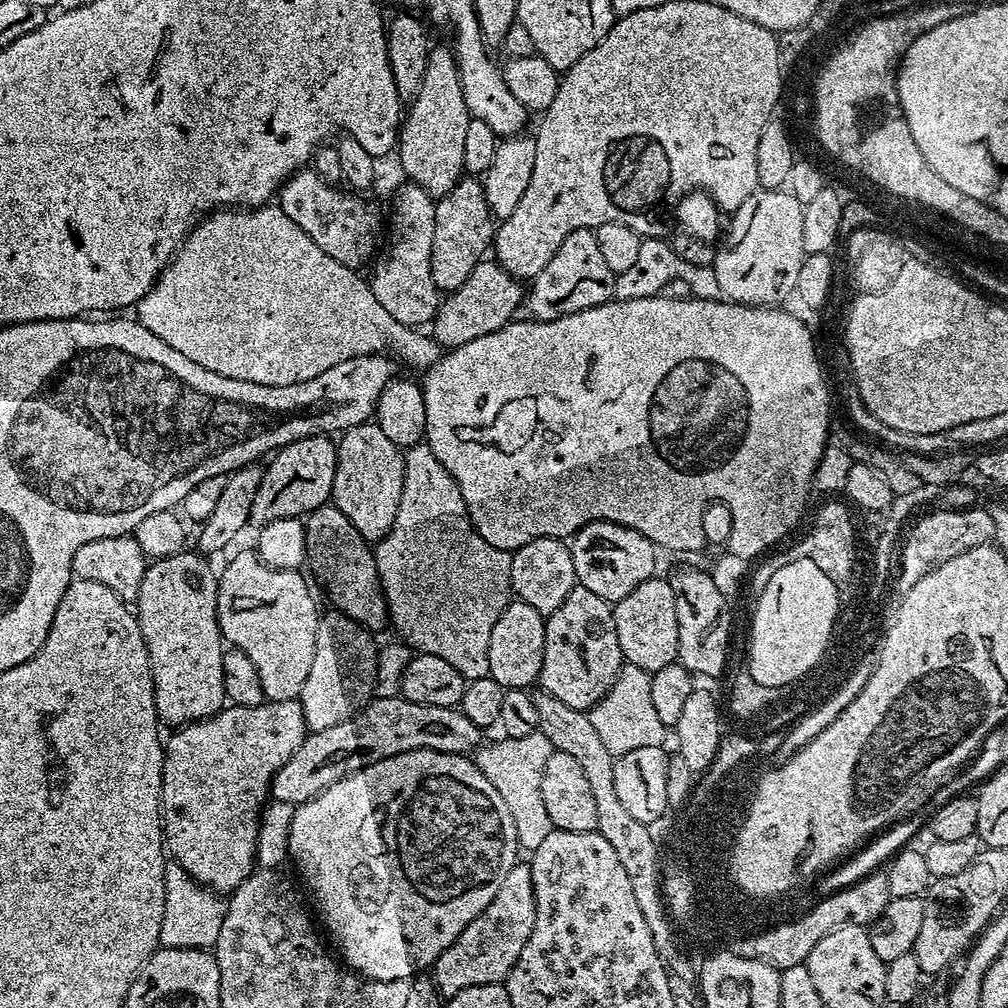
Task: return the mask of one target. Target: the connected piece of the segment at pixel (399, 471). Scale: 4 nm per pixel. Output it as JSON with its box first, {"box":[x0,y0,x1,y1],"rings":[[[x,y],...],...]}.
{"box":[331,422,404,542],"rings":[[[375,422],[359,424],[353,428],[345,428],[339,433],[336,445],[336,457],[338,466],[334,474],[334,486],[332,487],[331,503],[336,505],[350,522],[354,522],[354,530],[362,534],[362,538],[369,542],[379,542],[382,537],[394,526],[394,518],[398,514],[398,502],[402,502],[402,482],[404,481],[404,452]]]}

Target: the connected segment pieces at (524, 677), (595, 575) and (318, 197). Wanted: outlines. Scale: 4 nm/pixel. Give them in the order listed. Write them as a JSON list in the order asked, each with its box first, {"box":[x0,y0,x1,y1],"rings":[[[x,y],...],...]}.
[{"box":[488,599,546,690],"rings":[[[513,599],[506,606],[506,610],[498,614],[498,622],[494,622],[494,630],[490,634],[488,675],[505,690],[510,688],[528,690],[539,681],[546,642],[545,619],[541,612],[534,610],[534,606],[526,606],[526,602],[518,599]]]},{"box":[570,520,657,606],"rings":[[[609,520],[590,522],[572,535],[570,547],[576,583],[586,586],[586,590],[598,594],[598,598],[607,600],[613,606],[626,598],[626,594],[630,594],[634,586],[642,586],[642,582],[657,575],[656,545],[650,542],[650,538],[646,538],[646,534],[630,530],[630,526],[622,526]]]},{"box":[278,170,382,270],"rings":[[[313,170],[293,172],[278,189],[279,211],[301,228],[304,235],[314,238],[314,243],[321,250],[326,250],[329,260],[342,262],[344,268],[353,270],[360,270],[364,263],[367,265],[377,255],[382,240],[380,212],[364,199],[368,198],[343,187],[327,184]]]}]

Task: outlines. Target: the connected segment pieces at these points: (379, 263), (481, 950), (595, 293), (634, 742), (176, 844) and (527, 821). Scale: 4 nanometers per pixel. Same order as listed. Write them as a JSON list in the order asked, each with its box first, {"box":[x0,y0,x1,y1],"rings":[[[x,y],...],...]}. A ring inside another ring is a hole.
[{"box":[370,182,442,325],"rings":[[[404,182],[397,190],[396,201],[392,204],[392,221],[389,224],[387,221],[386,224],[386,243],[371,265],[370,290],[382,310],[387,310],[390,318],[394,318],[399,324],[431,325],[436,311],[440,309],[442,293],[432,281],[430,270],[435,209],[436,200],[429,192],[422,190],[422,186],[417,184]]]},{"box":[434,862,536,998],"rings":[[[517,862],[510,874],[502,881],[502,886],[490,906],[458,934],[456,941],[440,955],[434,965],[436,989],[441,997],[447,998],[466,990],[470,986],[498,984],[507,981],[522,946],[530,939],[530,930],[534,930],[536,917],[536,899],[534,898],[534,878],[527,863]]]},{"box":[526,228,618,320],"rings":[[[591,228],[574,230],[574,234],[566,234],[566,242],[558,246],[554,258],[542,266],[542,270],[530,281],[526,292],[526,308],[537,320],[553,320],[566,314],[574,314],[578,310],[586,310],[590,306],[605,304],[618,292],[617,273],[606,266],[602,250],[598,246],[598,238]]]},{"box":[588,663,668,756],"rings":[[[627,663],[620,669],[619,678],[611,686],[611,690],[593,707],[588,717],[594,730],[601,735],[602,742],[610,750],[612,756],[621,756],[630,750],[641,749],[642,746],[662,746],[665,743],[668,729],[660,721],[651,701],[651,675]]]},{"box":[160,700,310,894],"rings":[[[273,700],[259,704],[258,706],[225,706],[213,716],[207,716],[205,720],[196,720],[193,724],[186,724],[175,729],[172,737],[163,741],[164,746],[164,769],[162,770],[162,786],[160,787],[160,810],[162,813],[162,823],[164,826],[164,838],[166,841],[166,852],[175,863],[186,870],[204,888],[211,888],[216,894],[230,894],[241,882],[252,875],[257,867],[256,843],[260,833],[260,819],[266,805],[270,800],[272,790],[272,779],[286,762],[290,762],[290,754],[302,746],[304,737],[308,735],[310,729],[304,717],[304,708],[299,700],[287,700],[286,702],[274,702]]]},{"box":[474,730,554,850],"rings":[[[539,730],[526,734],[522,738],[504,736],[500,740],[481,743],[475,749],[474,759],[478,770],[490,778],[494,790],[502,794],[506,807],[510,810],[510,818],[514,818],[516,842],[521,849],[534,850],[542,846],[546,834],[553,830],[550,814],[546,814],[546,802],[542,802],[542,770],[546,770],[546,762],[554,751],[550,738]]]}]

